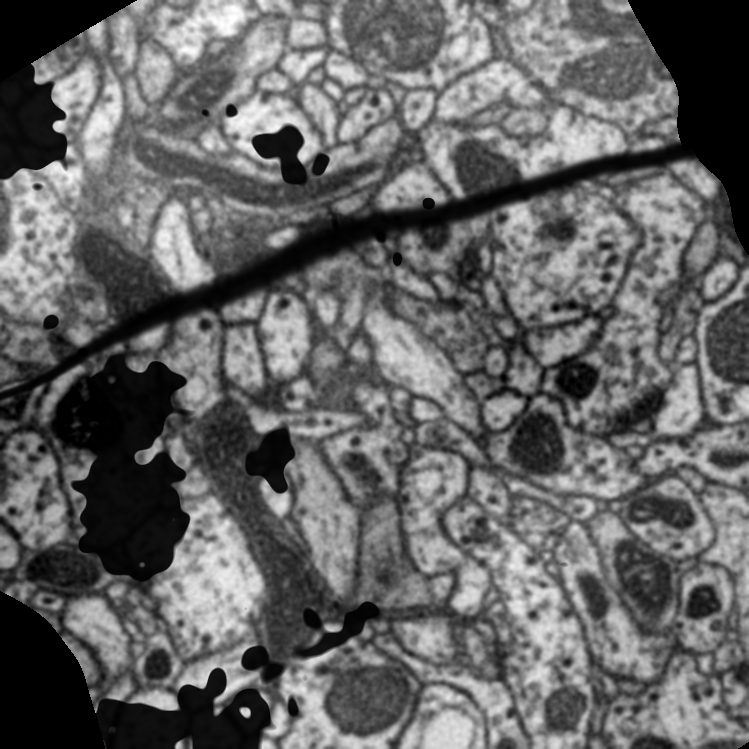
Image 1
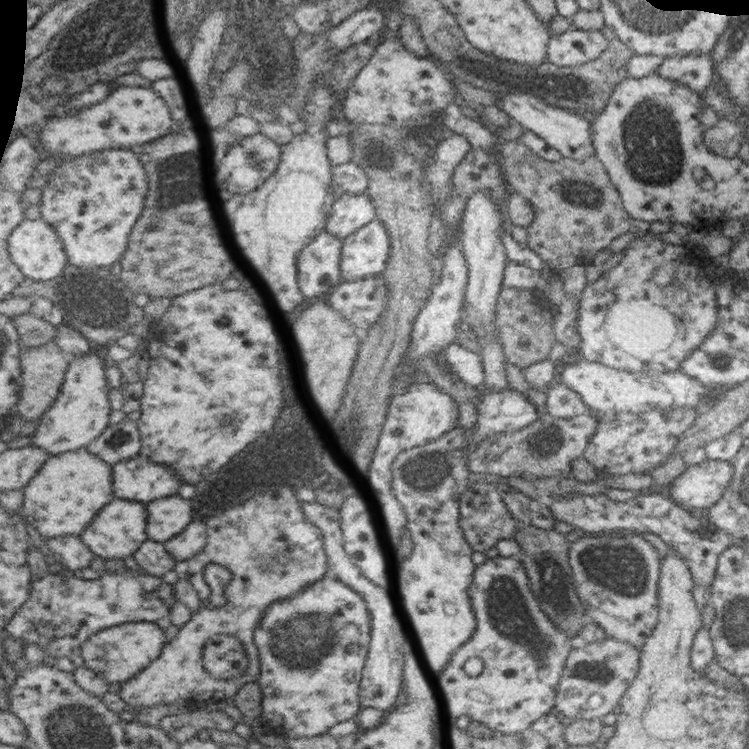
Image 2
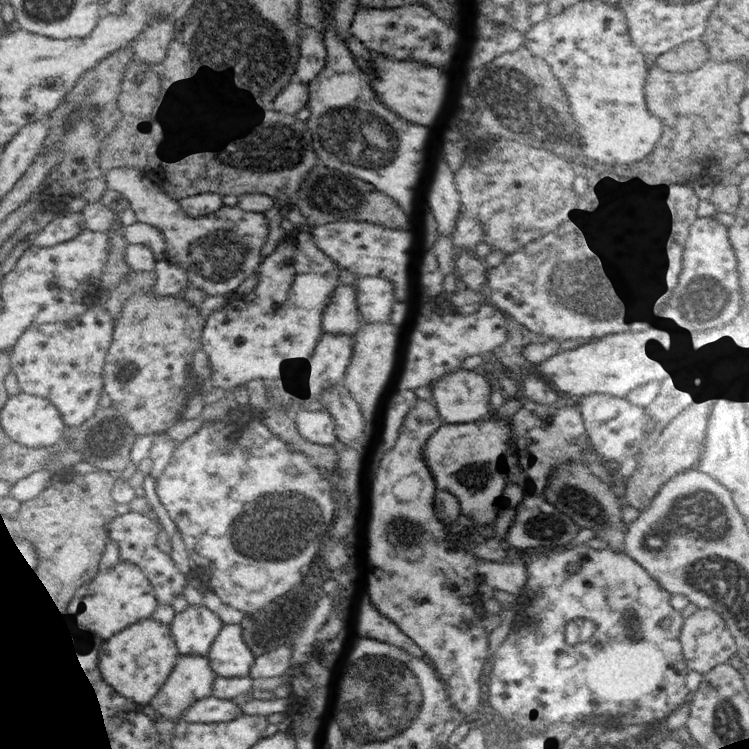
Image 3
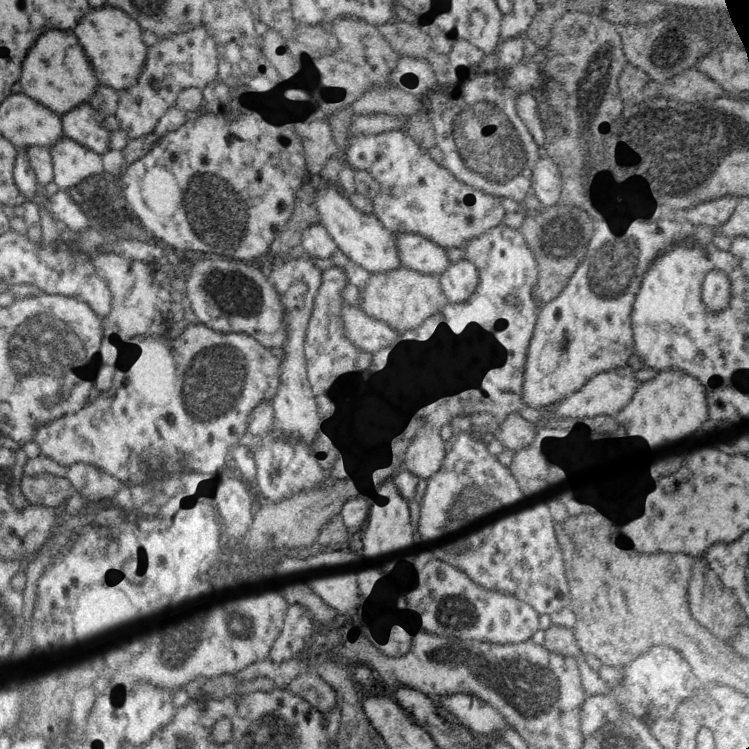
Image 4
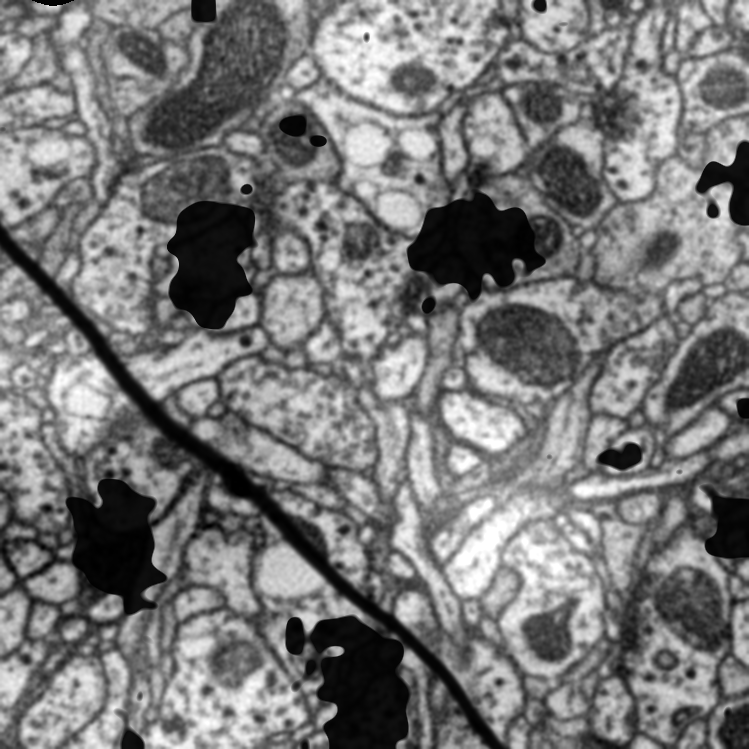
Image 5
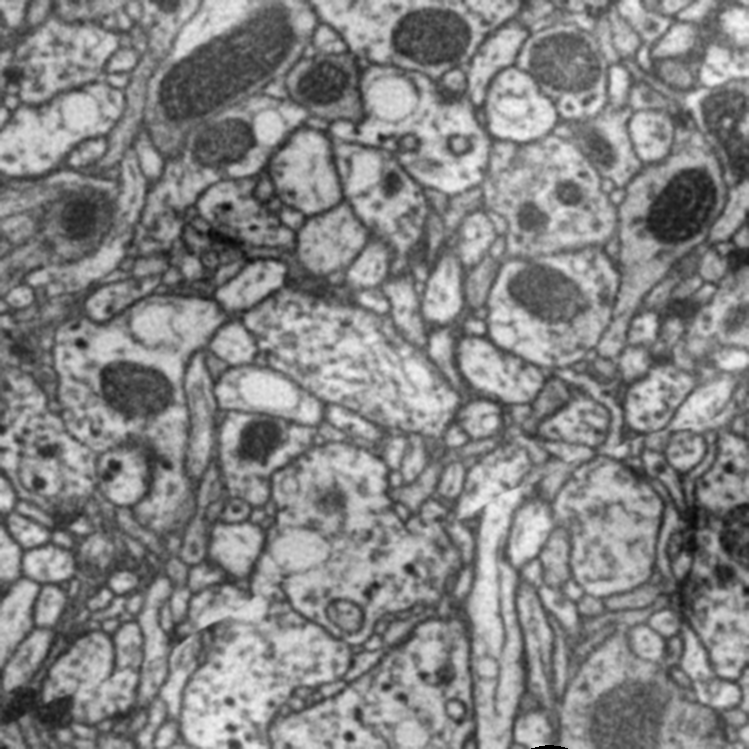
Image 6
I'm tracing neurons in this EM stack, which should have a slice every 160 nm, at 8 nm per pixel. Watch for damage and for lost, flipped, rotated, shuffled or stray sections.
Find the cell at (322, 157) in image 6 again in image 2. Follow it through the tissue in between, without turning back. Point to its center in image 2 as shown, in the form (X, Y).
(366, 253)

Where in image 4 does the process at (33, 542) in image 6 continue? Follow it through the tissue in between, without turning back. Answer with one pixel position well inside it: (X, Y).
(84, 126)

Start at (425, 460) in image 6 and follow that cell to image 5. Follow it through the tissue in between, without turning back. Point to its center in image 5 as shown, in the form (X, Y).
(392, 423)

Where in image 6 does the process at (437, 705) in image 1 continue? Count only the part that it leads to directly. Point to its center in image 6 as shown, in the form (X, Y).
(262, 650)

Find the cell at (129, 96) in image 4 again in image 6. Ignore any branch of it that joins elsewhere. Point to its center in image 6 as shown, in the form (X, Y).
(28, 433)

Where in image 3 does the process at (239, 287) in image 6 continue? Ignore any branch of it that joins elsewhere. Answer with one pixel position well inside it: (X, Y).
(343, 318)

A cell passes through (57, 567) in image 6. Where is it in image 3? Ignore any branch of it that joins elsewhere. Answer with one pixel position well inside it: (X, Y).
(230, 655)

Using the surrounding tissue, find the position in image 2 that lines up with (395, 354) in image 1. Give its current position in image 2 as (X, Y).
(461, 308)

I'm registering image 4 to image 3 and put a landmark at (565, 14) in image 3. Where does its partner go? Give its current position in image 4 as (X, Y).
(732, 467)

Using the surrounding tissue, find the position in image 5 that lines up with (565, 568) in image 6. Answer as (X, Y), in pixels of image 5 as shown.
(501, 631)

